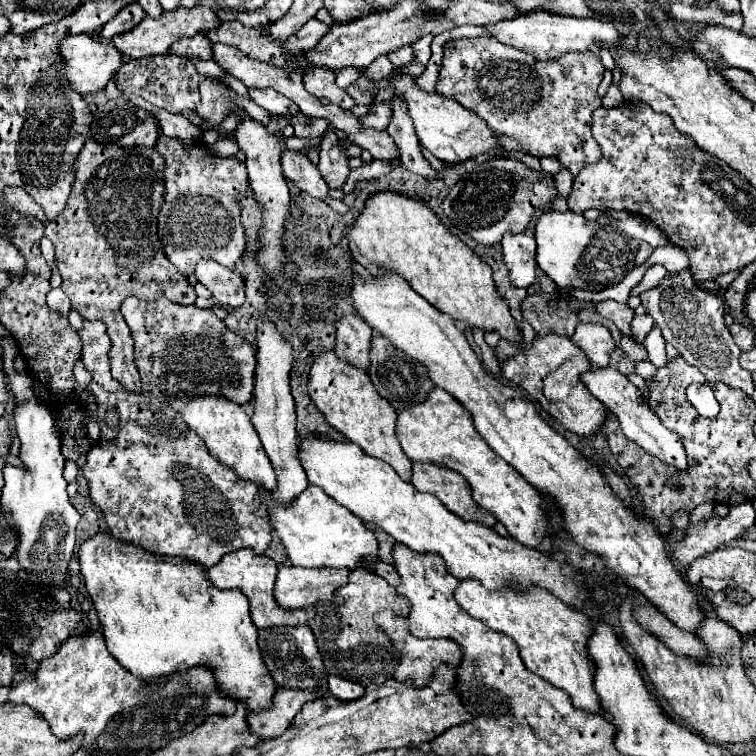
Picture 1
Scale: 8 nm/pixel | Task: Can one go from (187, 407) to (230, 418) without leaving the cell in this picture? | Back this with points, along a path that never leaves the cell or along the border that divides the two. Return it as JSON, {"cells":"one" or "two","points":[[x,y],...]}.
{"cells":"one","points":[[225,420]]}

